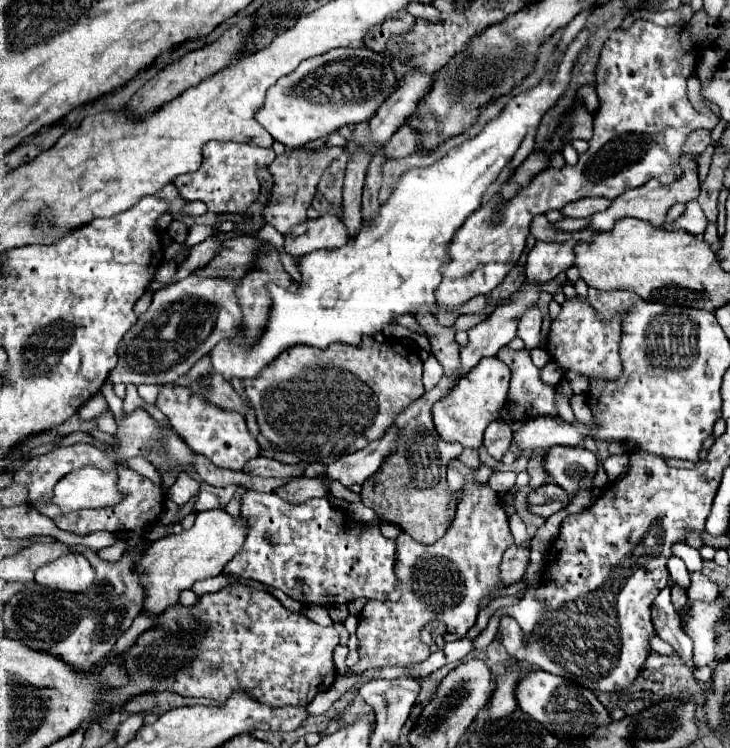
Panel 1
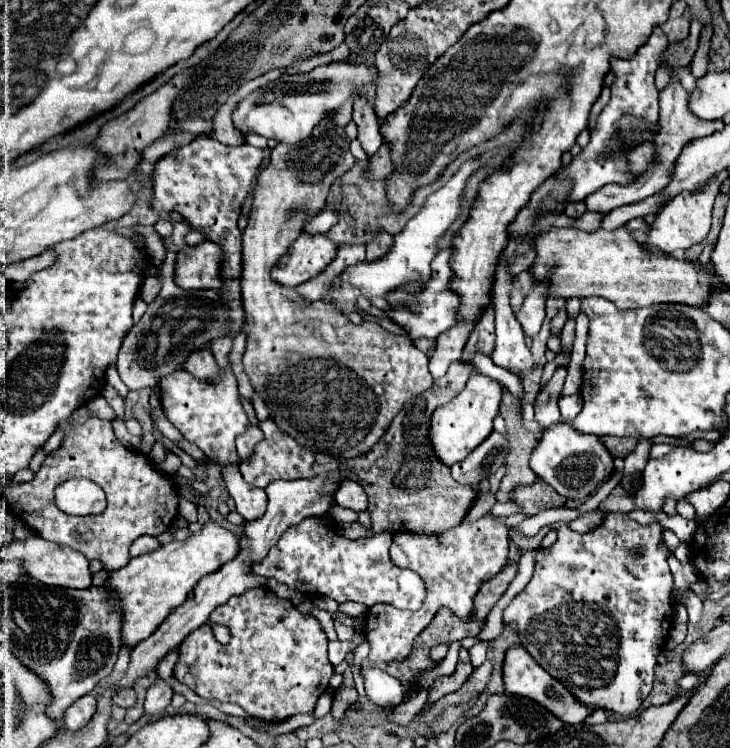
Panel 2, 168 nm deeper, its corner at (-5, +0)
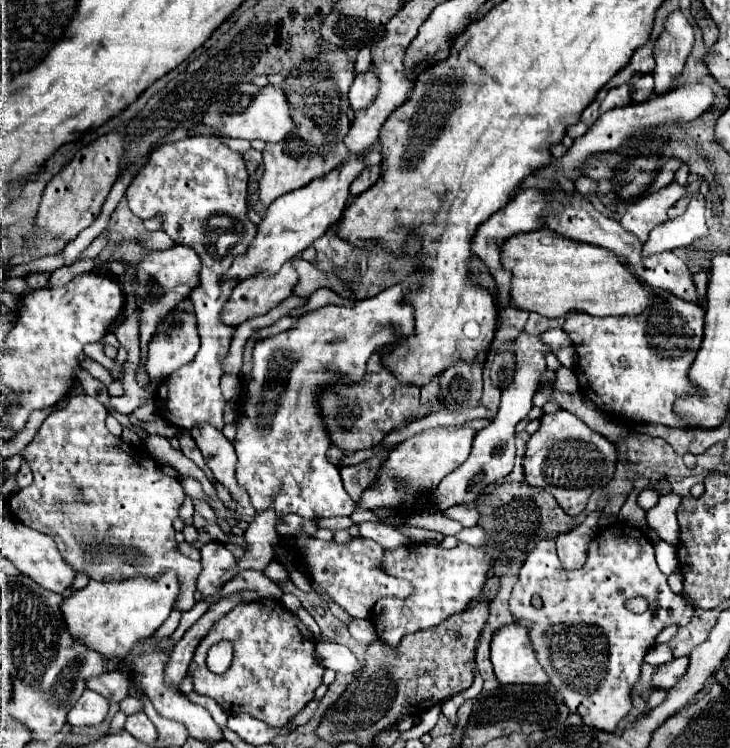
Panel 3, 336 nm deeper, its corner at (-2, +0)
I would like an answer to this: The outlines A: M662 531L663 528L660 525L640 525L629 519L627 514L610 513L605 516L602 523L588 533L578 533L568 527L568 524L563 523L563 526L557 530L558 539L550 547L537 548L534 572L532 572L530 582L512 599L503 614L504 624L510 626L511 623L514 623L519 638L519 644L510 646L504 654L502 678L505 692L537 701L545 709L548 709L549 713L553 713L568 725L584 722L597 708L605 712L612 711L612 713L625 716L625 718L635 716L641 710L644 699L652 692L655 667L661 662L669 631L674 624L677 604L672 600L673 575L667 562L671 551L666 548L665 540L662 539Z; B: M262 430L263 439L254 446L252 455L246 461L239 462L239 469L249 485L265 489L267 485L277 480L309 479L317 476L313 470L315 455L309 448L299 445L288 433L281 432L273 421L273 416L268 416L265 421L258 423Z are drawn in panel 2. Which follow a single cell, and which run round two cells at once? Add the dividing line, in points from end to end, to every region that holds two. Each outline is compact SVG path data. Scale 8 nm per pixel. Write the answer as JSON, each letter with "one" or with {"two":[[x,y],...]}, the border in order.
{"A":{"two":[[519,644],[577,700],[593,709]]},"B":"one"}

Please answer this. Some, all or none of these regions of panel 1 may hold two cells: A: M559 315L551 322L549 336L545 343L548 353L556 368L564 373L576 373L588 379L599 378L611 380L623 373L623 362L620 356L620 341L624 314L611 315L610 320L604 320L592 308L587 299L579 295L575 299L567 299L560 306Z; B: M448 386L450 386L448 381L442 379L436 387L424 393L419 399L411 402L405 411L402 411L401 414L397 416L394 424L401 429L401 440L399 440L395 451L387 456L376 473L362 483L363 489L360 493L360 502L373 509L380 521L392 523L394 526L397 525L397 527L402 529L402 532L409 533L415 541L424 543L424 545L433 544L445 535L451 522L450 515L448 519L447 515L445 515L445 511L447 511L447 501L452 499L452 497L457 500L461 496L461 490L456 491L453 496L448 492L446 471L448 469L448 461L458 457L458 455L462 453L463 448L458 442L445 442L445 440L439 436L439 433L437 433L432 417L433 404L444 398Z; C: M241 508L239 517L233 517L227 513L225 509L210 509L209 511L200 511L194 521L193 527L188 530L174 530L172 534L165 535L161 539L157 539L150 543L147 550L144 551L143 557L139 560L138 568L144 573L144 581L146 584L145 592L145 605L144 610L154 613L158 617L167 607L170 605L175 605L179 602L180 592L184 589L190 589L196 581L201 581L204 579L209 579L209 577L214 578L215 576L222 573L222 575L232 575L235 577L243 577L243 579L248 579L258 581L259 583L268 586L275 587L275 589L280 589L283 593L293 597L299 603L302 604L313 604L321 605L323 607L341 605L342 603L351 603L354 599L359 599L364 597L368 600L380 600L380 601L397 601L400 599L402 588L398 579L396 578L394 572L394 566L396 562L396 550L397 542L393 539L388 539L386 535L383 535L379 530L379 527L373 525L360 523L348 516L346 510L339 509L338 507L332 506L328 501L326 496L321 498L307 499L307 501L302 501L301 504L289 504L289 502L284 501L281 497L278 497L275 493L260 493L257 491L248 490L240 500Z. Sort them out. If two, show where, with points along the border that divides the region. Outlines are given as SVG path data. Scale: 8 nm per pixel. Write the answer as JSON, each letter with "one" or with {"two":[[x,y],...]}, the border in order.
{"A":"one","B":"one","C":{"two":[[240,515],[247,521],[248,530],[242,546],[223,566],[222,572]]}}

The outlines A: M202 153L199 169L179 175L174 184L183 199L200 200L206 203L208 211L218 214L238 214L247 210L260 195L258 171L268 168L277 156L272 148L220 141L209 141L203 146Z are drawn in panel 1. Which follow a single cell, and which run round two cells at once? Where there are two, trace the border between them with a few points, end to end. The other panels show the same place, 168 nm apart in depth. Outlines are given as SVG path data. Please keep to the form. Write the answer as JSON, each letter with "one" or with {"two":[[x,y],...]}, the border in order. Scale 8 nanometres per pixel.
{"A":"one"}

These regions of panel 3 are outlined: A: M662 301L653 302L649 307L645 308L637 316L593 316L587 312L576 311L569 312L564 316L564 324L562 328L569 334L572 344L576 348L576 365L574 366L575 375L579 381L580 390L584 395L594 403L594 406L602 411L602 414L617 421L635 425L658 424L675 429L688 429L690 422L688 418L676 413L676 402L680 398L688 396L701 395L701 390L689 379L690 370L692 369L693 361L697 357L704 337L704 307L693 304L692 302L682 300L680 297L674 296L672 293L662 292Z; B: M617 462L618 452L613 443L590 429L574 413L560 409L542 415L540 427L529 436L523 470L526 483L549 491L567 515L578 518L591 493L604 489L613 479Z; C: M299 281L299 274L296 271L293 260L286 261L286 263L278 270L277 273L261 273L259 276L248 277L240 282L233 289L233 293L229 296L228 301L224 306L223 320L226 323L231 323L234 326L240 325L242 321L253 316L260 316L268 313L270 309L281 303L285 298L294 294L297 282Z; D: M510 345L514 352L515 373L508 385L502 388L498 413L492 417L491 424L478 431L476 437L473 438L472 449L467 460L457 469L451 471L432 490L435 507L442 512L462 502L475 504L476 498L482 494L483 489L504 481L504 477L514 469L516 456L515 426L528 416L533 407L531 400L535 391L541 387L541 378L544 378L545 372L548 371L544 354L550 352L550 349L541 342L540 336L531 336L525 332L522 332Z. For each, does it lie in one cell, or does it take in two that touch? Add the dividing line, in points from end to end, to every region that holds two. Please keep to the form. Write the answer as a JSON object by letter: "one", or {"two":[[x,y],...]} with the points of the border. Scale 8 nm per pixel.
{"A":"one","B":"one","C":"one","D":"one"}

